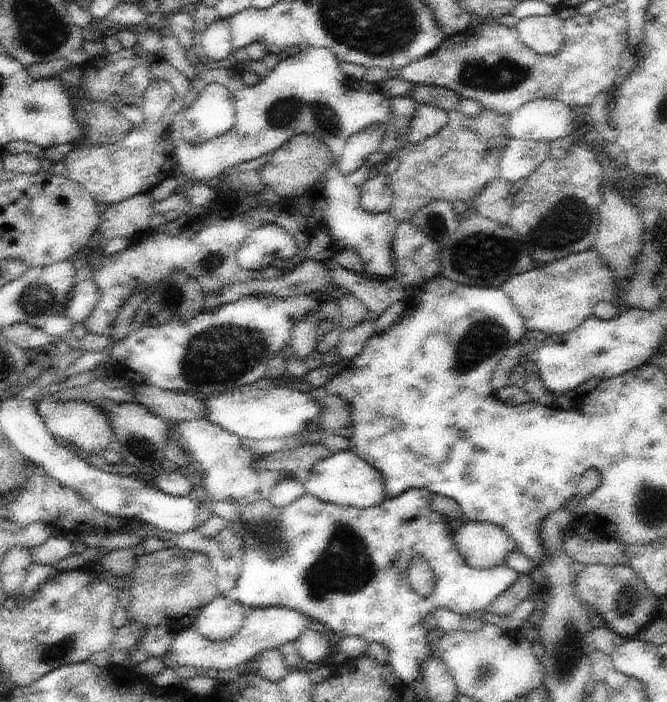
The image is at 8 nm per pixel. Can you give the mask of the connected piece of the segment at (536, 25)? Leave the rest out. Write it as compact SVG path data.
M555 14L522 18L515 26L521 43L538 55L556 55L564 47L565 22Z

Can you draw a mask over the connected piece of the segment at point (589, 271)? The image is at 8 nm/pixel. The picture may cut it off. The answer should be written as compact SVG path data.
M593 248L573 253L568 257L547 263L539 268L512 276L501 285L501 290L512 300L518 313L522 316L527 330L540 330L547 336L570 333L593 316L594 307L601 301L617 303L617 291L614 287L614 274L605 264L605 259Z

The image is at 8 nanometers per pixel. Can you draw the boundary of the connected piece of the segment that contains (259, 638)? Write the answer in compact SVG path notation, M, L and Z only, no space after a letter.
M267 607L247 611L247 618L240 631L226 641L212 641L201 636L195 626L178 633L171 643L167 654L161 658L165 667L176 668L200 668L227 670L240 667L249 661L256 660L266 650L280 649L288 642L295 642L307 629L311 619L302 612L288 609L287 607Z

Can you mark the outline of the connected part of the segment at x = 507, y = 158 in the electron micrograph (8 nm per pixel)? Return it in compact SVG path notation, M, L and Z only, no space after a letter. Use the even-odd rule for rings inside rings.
M512 139L499 165L499 176L515 184L549 159L549 143L533 139Z

